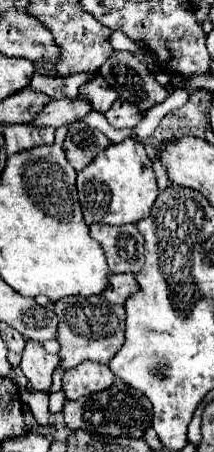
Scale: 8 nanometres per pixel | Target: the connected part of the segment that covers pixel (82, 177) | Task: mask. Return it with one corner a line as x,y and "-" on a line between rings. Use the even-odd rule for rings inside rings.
124,139
122,143
108,145
86,169
78,171
78,199
86,225
126,225
136,223
150,215
152,203
158,197
152,161
140,141

